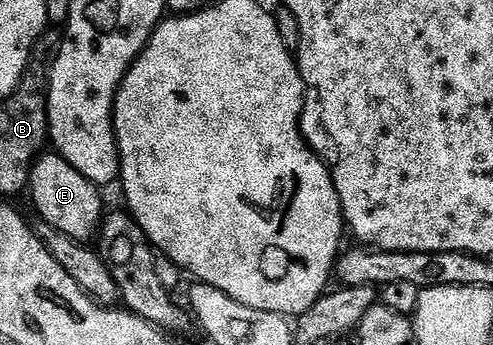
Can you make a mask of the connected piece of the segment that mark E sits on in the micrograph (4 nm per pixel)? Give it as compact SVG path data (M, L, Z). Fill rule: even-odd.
M45 153L32 166L31 195L37 213L44 218L47 226L61 231L73 241L92 241L97 238L106 218L101 188L82 177L82 173L78 173L78 169L74 169L74 165L67 163L58 153Z

